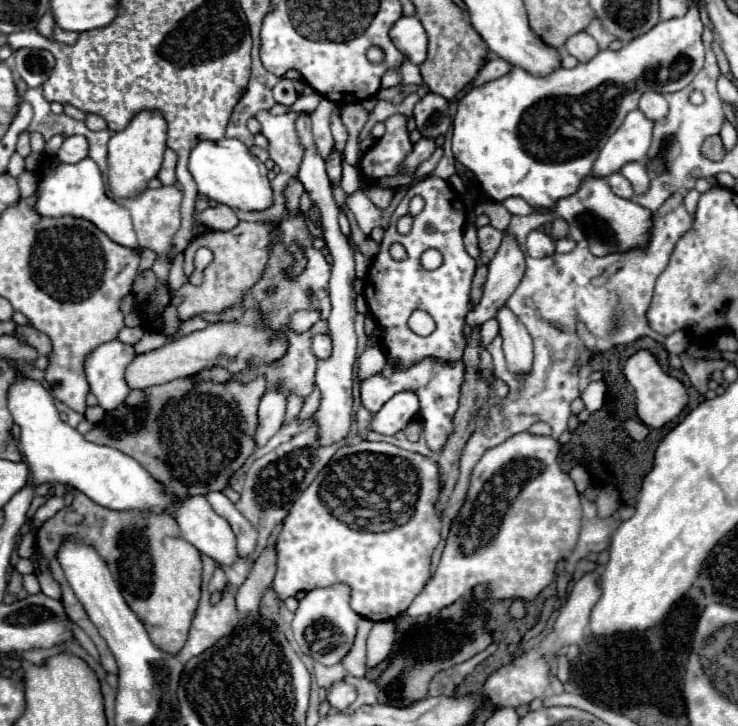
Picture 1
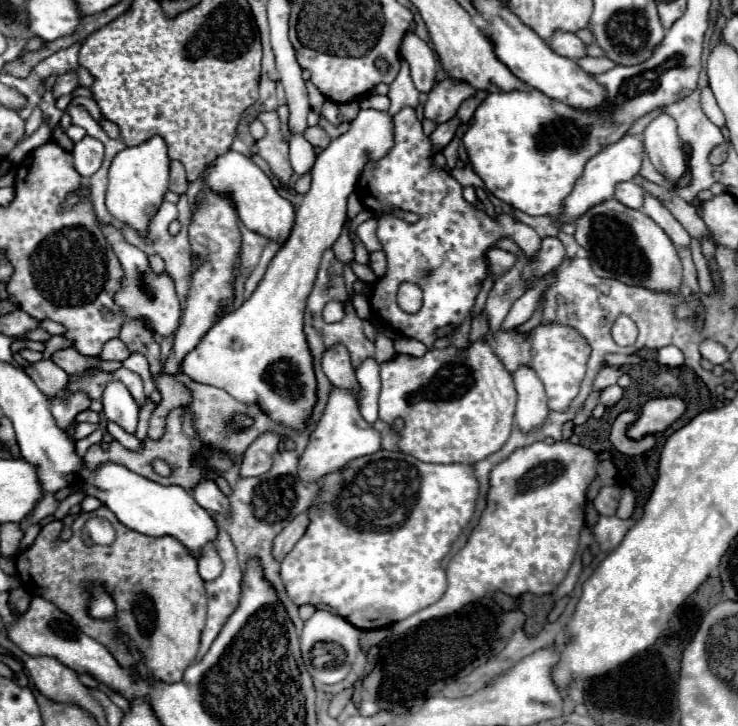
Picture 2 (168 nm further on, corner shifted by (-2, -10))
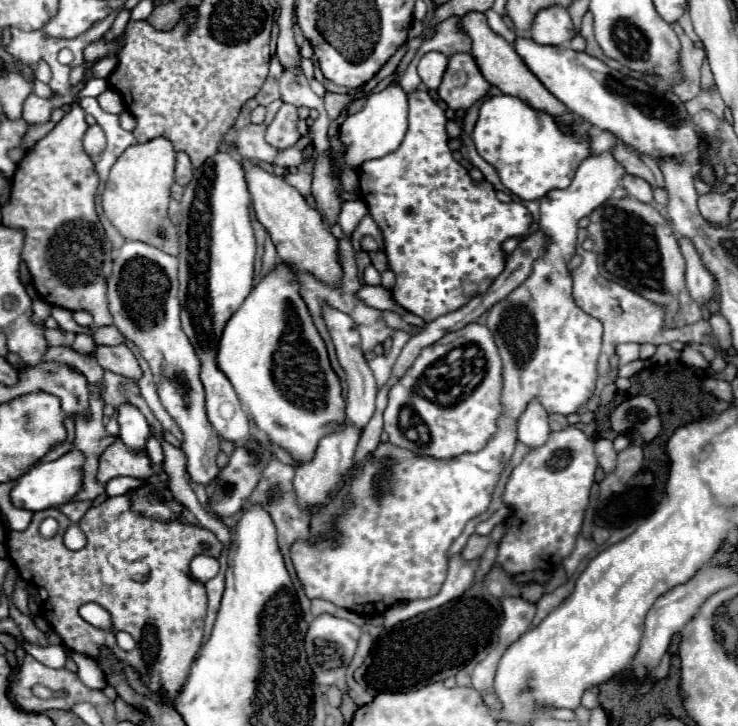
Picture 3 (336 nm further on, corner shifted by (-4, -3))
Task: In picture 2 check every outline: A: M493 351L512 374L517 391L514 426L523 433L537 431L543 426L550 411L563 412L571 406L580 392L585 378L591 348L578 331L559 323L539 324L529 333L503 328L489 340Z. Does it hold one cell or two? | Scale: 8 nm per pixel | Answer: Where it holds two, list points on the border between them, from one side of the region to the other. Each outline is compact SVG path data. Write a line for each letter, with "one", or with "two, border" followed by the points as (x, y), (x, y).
A: two, border (512, 374), (520, 366), (528, 366), (542, 382), (547, 397), (546, 404), (550, 410)

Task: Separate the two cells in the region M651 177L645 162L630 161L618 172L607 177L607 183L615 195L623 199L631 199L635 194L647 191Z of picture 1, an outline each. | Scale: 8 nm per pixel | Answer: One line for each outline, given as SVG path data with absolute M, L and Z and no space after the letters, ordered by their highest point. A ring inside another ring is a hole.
M630 161L623 165L618 173L630 181L636 194L644 193L649 188L652 175L649 173L645 162Z
M615 172L612 176L607 177L607 183L609 183L611 191L623 199L631 199L631 197L634 197L636 194L634 193L633 186L630 181L618 172Z

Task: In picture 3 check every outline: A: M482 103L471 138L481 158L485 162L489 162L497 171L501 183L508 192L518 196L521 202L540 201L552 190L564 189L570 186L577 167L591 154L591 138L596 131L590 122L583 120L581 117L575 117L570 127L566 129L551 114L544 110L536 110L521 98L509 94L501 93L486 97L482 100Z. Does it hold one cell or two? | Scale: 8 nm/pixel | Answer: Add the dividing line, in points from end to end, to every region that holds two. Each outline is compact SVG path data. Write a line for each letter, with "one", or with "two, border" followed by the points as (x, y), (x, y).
A: one

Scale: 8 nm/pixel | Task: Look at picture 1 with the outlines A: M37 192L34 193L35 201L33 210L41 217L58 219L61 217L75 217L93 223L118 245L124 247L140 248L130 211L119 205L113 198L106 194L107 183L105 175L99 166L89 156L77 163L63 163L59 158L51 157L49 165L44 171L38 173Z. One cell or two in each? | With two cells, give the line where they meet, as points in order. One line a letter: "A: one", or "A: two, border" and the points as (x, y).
A: one

